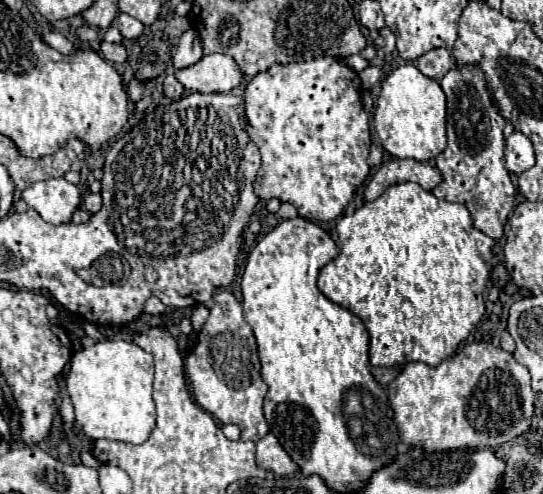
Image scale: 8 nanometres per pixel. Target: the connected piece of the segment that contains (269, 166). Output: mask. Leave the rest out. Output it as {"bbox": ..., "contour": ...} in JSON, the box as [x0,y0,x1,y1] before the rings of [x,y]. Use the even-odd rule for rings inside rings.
{"bbox":[244,56,370,222],"contour":[[[324,56],[324,58],[318,58],[318,60],[312,60],[312,62],[300,62],[300,64],[272,64],[268,70],[256,74],[244,88],[244,120],[246,120],[246,134],[248,138],[258,146],[260,150],[260,156],[262,156],[262,164],[256,172],[256,180],[254,180],[254,192],[260,200],[268,202],[270,198],[278,198],[282,202],[288,202],[292,206],[298,208],[298,214],[306,220],[312,220],[312,222],[328,222],[328,220],[334,220],[338,218],[344,208],[348,206],[348,202],[352,200],[354,192],[358,190],[358,186],[362,186],[362,182],[366,180],[368,172],[370,172],[370,166],[366,162],[366,156],[370,152],[370,126],[368,126],[368,114],[364,112],[364,106],[362,106],[362,88],[360,88],[360,78],[358,74],[346,66],[344,60],[338,60],[338,58],[332,58],[332,56]]]}

